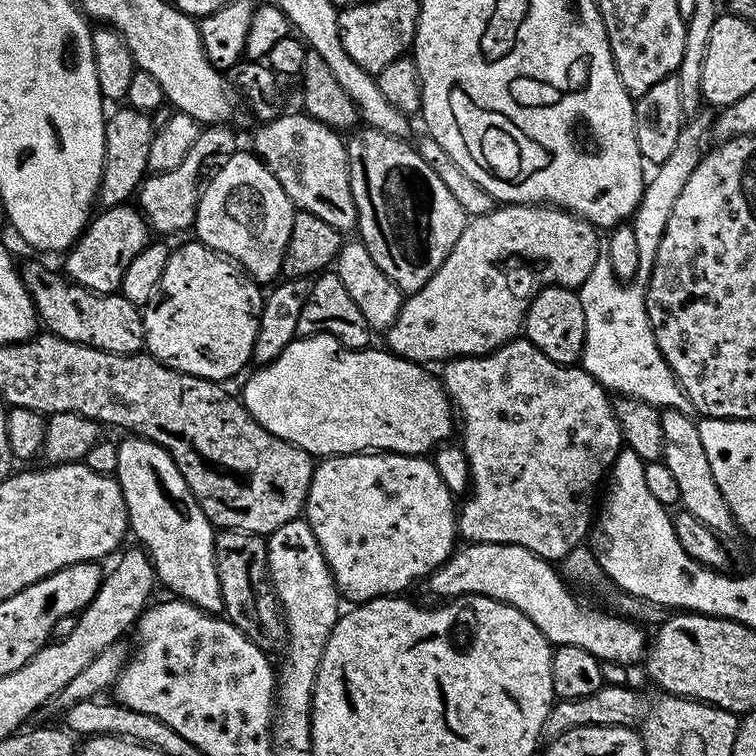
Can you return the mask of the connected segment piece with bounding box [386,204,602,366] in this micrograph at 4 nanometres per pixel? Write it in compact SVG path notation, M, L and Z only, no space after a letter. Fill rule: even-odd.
M547 204L493 207L491 212L473 216L465 223L458 242L454 242L454 250L446 254L446 262L438 266L434 278L405 299L398 318L386 329L387 351L425 366L493 352L521 335L528 307L543 288L579 289L601 255L602 236L596 225L573 212Z

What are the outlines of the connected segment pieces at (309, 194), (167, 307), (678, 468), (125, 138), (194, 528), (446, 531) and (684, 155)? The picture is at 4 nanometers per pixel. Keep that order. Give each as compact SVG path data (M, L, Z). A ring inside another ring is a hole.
M291 112L263 121L252 136L251 151L271 170L274 178L278 178L282 190L286 190L299 211L322 218L322 222L334 226L334 230L341 234L355 233L356 207L350 190L350 162L345 137L310 115Z
M191 243L184 244L181 248L173 247L169 251L166 270L162 270L156 293L151 302L143 305L144 348L147 355L161 360L167 368L198 378L228 382L231 376L236 376L244 367L249 367L265 293L261 285L227 256L221 256L205 244Z
M673 408L663 409L660 418L664 439L662 459L665 466L672 471L678 485L683 511L694 514L694 518L698 518L702 526L706 526L721 538L737 535L736 519L732 517L730 506L726 506L726 498L722 498L722 490L718 490L718 482L714 482L714 470L710 470L710 458L706 458L706 446L702 446L699 423L693 417Z
M120 108L104 121L106 146L104 147L104 165L98 200L104 208L112 208L133 199L134 193L149 175L150 142L156 136L152 126L152 117L147 111L139 112L136 108Z
M139 438L131 441L133 444L121 443L118 447L118 466L114 478L120 483L120 489L126 502L128 511L128 526L131 535L137 536L148 557L152 560L152 566L156 570L156 579L161 585L169 588L173 597L190 602L198 606L203 612L220 614L224 611L224 599L222 598L222 586L218 582L218 570L214 558L214 542L217 533L212 523L202 514L202 506L194 498L190 486L186 486L186 478L182 478L182 470L170 458L170 454L162 446L152 443L150 440Z
M358 452L354 456L329 456L321 459L312 469L310 490L306 494L303 519L308 521L310 530L314 530L314 538L318 538L318 546L326 558L336 583L336 589L342 593L343 599L348 602L363 602L372 600L375 596L391 596L403 593L412 580L423 581L432 572L438 570L447 560L451 559L458 543L457 515L458 504L454 502L453 492L448 489L446 482L438 474L435 463L424 456L403 456L397 452Z
M710 108L701 109L695 113L692 119L689 119L680 128L677 143L673 147L673 153L670 154L670 158L666 158L666 162L655 169L656 177L653 180L651 177L647 181L647 194L640 199L640 206L636 209L634 219L631 221L634 238L638 238L638 277L644 282L648 281L652 273L660 239L666 230L666 222L670 218L670 210L674 206L678 194L682 194L682 186L686 186L694 166L698 166L700 157L703 156L705 147L703 139L705 136L707 138L711 131L715 120L715 111Z

